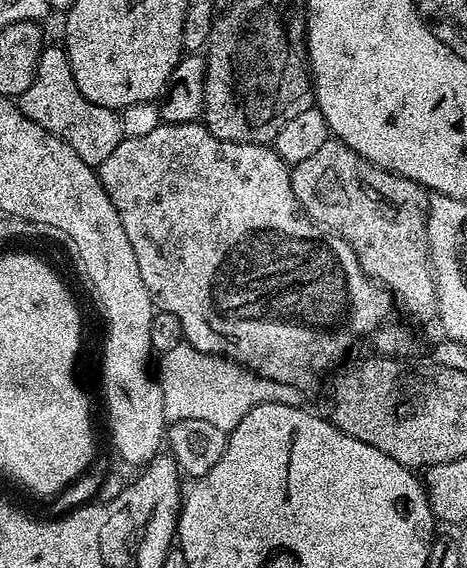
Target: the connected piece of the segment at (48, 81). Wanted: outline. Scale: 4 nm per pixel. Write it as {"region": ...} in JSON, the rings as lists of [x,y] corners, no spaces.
{"region":[[[46,46],[41,51],[37,73],[31,86],[27,86],[27,90],[23,90],[19,97],[19,107],[24,116],[31,118],[31,122],[67,142],[67,146],[71,146],[71,150],[75,150],[83,162],[94,166],[109,157],[111,150],[115,150],[123,138],[121,120],[117,117],[120,115],[114,109],[99,106],[82,94],[71,70],[68,51],[61,46]]]}

